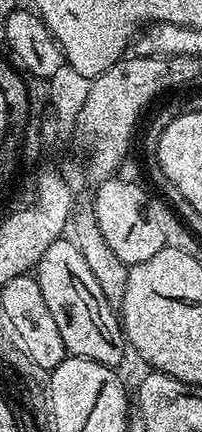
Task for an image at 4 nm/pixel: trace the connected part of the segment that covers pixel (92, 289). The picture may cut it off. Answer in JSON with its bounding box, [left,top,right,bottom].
[34,239,126,367]

